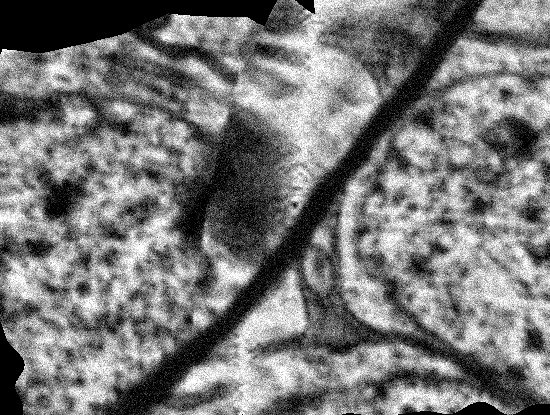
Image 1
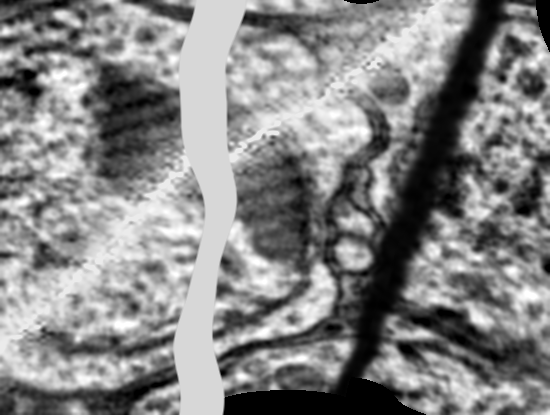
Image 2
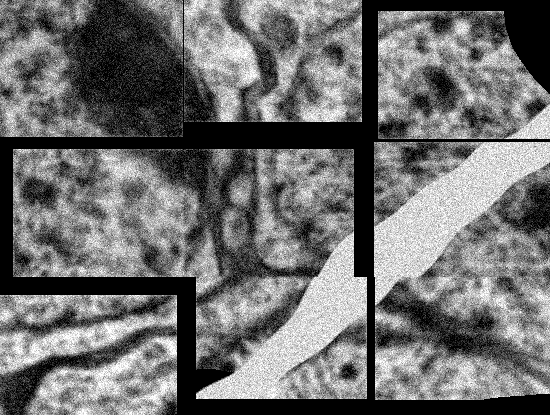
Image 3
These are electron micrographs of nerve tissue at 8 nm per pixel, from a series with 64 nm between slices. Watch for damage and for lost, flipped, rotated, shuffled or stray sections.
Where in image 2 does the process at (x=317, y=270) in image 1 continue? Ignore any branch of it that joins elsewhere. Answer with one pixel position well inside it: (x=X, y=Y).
(x=353, y=254)

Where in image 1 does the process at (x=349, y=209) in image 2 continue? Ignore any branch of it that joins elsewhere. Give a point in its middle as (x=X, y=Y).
(x=319, y=237)

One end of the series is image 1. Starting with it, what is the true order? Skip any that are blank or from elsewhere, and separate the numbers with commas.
1, 3, 2

